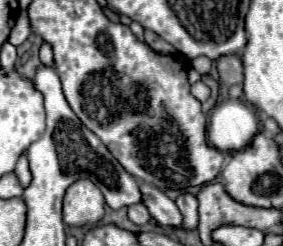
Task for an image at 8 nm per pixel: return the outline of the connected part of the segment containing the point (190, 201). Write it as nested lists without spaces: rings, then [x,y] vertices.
[[[181,193],[175,199],[181,215],[183,215],[183,229],[195,229],[197,227],[197,199],[191,193]]]

